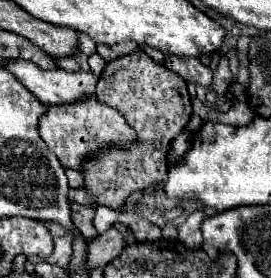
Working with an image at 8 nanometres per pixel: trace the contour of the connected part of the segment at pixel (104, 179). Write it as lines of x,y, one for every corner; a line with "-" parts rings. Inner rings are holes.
140,48
106,64
102,78
96,84
96,96
100,102
116,108
126,118
128,126
138,132
138,142
130,148
108,148
96,154
96,158
90,158
82,170
90,200
118,210
132,192
146,190
150,184
162,184
166,180
168,148
172,138
176,138
188,124
192,104
184,78
166,66
156,64

